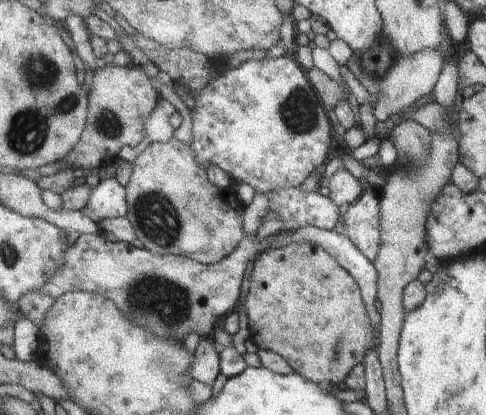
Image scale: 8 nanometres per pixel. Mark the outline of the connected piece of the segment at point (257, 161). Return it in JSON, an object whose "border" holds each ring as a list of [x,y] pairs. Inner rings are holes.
{"border":[[[281,56],[274,59],[261,59],[259,61],[247,61],[238,68],[225,70],[216,79],[211,79],[210,83],[200,91],[195,92],[195,111],[191,110],[193,118],[193,140],[192,149],[196,154],[198,163],[206,170],[213,165],[219,167],[225,174],[228,174],[235,182],[248,184],[256,193],[268,193],[278,188],[297,188],[303,179],[317,166],[325,160],[325,154],[329,150],[329,136],[332,130],[327,118],[327,111],[320,100],[315,96],[313,87],[306,79],[305,72],[294,58]]]}

